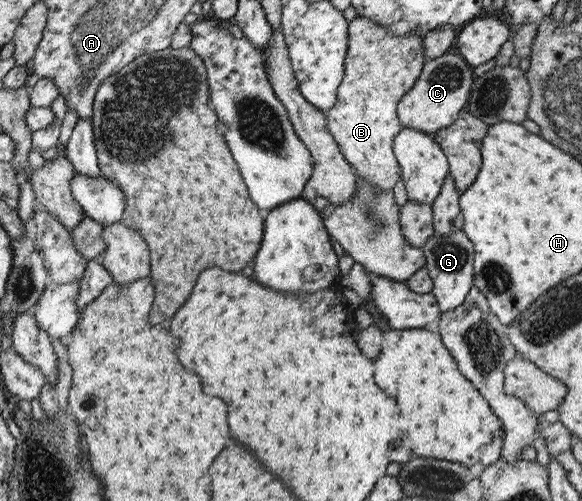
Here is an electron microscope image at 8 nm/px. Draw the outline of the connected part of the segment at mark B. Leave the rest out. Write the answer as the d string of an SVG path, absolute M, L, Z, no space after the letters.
M355 16L347 26L347 54L343 62L344 70L336 91L336 101L325 111L325 129L333 137L345 161L352 167L357 179L367 181L377 191L389 191L400 179L400 167L393 155L393 137L402 128L397 119L397 102L415 83L423 67L423 45L421 35L405 33L401 37L393 37L385 27Z

